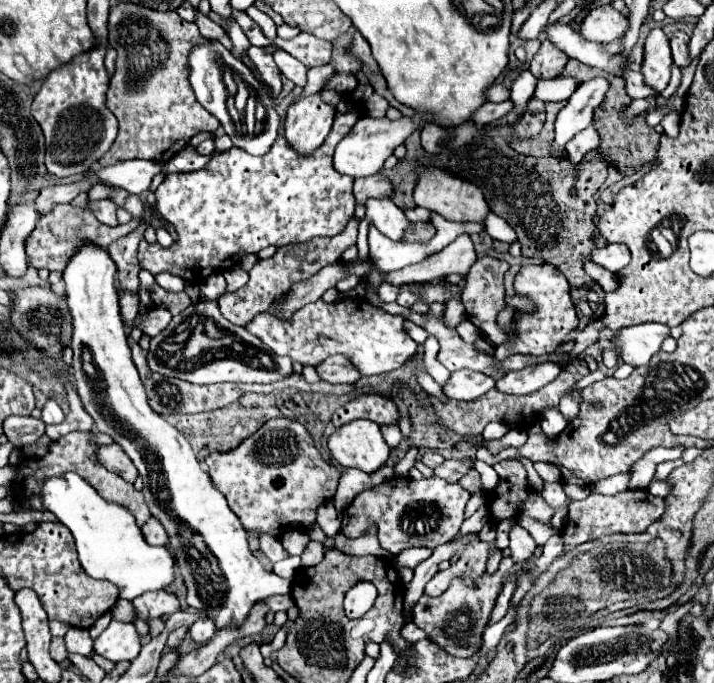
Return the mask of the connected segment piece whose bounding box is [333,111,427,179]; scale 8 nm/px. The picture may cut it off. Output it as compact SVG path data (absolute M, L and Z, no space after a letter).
M417 111L411 117L401 117L397 121L389 121L389 119L373 119L373 117L361 117L353 129L339 141L339 145L335 147L335 157L333 157L333 165L339 173L345 173L353 179L357 177L371 177L375 173L379 173L379 169L383 167L385 159L389 155L393 155L393 149L397 145L401 145L415 129L419 129L425 121L425 113Z

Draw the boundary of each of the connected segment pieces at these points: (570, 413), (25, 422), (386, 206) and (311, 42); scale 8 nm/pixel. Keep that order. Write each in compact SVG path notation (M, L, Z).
M571 393L563 396L559 404L559 410L568 422L577 417L579 409L579 404L573 399Z
M7 417L3 431L9 443L21 451L25 445L35 443L45 433L45 423L33 417Z
M365 203L367 215L365 219L373 223L385 237L399 241L401 233L405 233L405 227L409 227L409 221L405 219L403 211L395 203Z
M299 33L295 39L291 40L282 40L277 37L271 44L297 57L305 67L327 65L331 59L331 41L317 39L309 33Z

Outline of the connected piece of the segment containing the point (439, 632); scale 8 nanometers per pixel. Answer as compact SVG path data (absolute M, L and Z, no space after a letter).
M503 557L499 569L489 575L487 571L477 577L453 577L451 585L439 597L421 597L421 601L413 609L413 623L421 627L429 639L445 649L453 657L475 657L483 645L483 633L487 629L491 611L501 593L503 575L513 567L511 557Z

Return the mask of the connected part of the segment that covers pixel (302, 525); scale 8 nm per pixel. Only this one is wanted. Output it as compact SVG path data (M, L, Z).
M283 417L269 419L255 435L247 437L237 449L229 453L211 453L205 463L209 465L209 475L213 483L217 485L217 489L221 489L221 493L225 493L229 507L237 513L245 529L257 533L267 531L275 537L279 537L285 529L305 531L315 521L317 507L335 495L341 477L341 473L331 463L327 463L315 449L309 431L301 423Z

